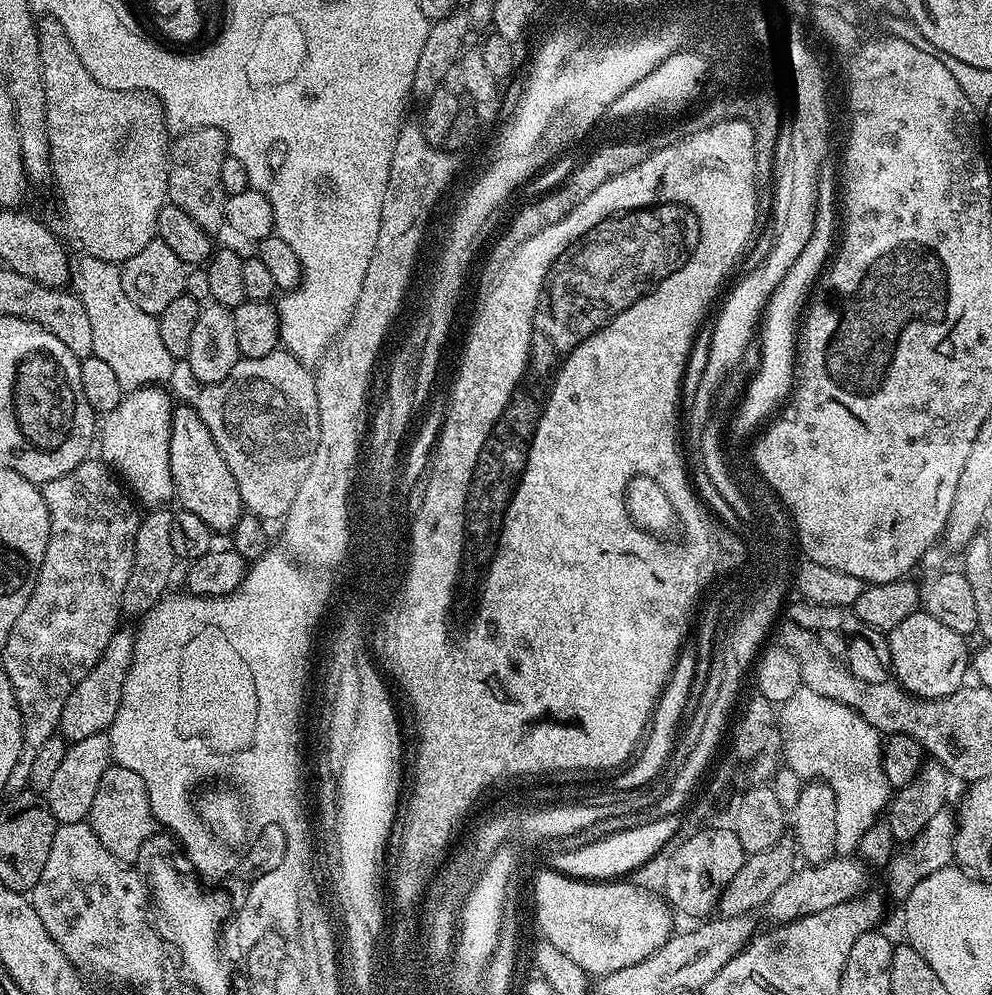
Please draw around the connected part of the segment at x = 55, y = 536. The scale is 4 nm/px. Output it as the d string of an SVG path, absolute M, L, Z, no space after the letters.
M96 458L83 460L74 466L74 470L70 470L70 474L62 474L62 478L46 482L42 491L50 518L46 558L42 558L42 570L34 586L34 594L30 594L26 610L18 614L18 622L14 622L14 630L10 630L10 638L2 649L2 671L10 678L22 718L24 741L14 766L20 776L29 779L36 767L34 758L39 748L44 745L46 738L57 735L66 698L70 698L74 686L78 686L78 682L82 682L82 678L94 670L98 658L102 658L102 650L106 650L106 642L110 642L117 628L121 627L122 590L126 590L126 578L130 578L130 566L134 562L134 538L142 519L141 513L136 513L137 505L125 485L113 475L107 464Z

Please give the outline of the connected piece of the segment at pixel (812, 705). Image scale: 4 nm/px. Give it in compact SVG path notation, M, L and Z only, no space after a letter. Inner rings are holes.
M803 686L779 709L778 732L779 735L780 732L784 735L783 763L786 767L794 770L804 782L822 780L830 786L830 790L834 790L836 795L834 806L837 810L834 817L836 823L834 846L841 856L853 855L860 847L862 834L866 834L866 830L870 830L870 826L881 819L894 792L882 770L882 754L884 753L882 733L874 726L870 726L870 722L866 722L866 718L862 718L862 714L858 714L850 706L834 698L826 698Z

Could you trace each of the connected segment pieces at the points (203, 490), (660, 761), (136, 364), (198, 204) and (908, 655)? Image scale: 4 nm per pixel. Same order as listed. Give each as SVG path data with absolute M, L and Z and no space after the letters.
M191 403L173 407L172 425L170 426L170 474L175 499L180 499L179 507L190 514L198 514L202 522L211 528L213 533L231 533L240 516L246 512L238 482L226 466L226 458L218 450L206 422L196 412Z
M690 642L682 644L672 673L656 702L656 707L653 708L645 740L635 757L635 760L637 760L624 774L622 786L625 791L640 789L655 781L659 777L657 774L663 768L667 758L669 761L674 750L676 729L681 725L682 714L684 710L687 711L690 702L692 681L694 681L697 663L698 657L695 645Z
M81 255L79 259L80 265L77 268L75 265L74 268L74 288L90 317L90 327L94 334L92 355L102 358L102 362L113 368L118 386L122 386L125 393L130 393L135 388L163 385L163 380L172 376L174 361L158 334L156 317L138 310L126 298L122 288L121 269L117 265L93 256Z
M191 128L188 132L179 133L171 141L170 159L168 161L168 200L174 206L186 210L194 220L209 234L216 234L219 228L225 227L224 203L226 195L222 184L222 162L229 155L228 138L217 128Z
M911 612L906 619L898 622L898 626L894 626L892 632L887 633L887 638L892 655L892 672L907 692L927 700L937 700L965 687L964 675L967 677L970 672L969 641L938 622L938 618L929 612Z

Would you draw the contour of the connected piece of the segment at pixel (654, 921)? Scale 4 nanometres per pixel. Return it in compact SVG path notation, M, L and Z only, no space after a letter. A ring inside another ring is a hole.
M540 870L536 876L536 885L532 888L532 896L536 899L536 928L538 932L547 934L555 940L558 950L578 962L582 970L593 977L609 976L614 970L626 970L626 966L634 966L634 962L642 962L642 958L650 958L654 950L658 950L674 935L672 928L673 909L663 895L651 892L640 884L624 884L628 882L593 882L577 879L575 875L563 876L560 872Z

